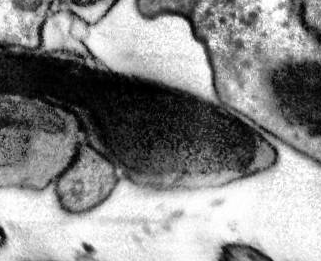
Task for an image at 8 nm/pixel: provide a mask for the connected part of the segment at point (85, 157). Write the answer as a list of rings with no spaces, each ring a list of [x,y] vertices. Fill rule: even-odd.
[[[89,144],[77,148],[77,156],[57,178],[57,192],[67,210],[87,210],[101,202],[113,188],[117,176],[113,164]]]

